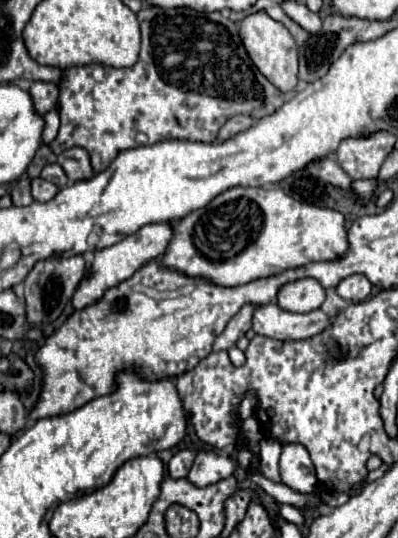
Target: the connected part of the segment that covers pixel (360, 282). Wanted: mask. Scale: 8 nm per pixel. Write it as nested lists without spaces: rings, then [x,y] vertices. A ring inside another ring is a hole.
[[[353,274],[339,282],[337,294],[347,302],[363,302],[371,294],[371,282],[361,274]]]

